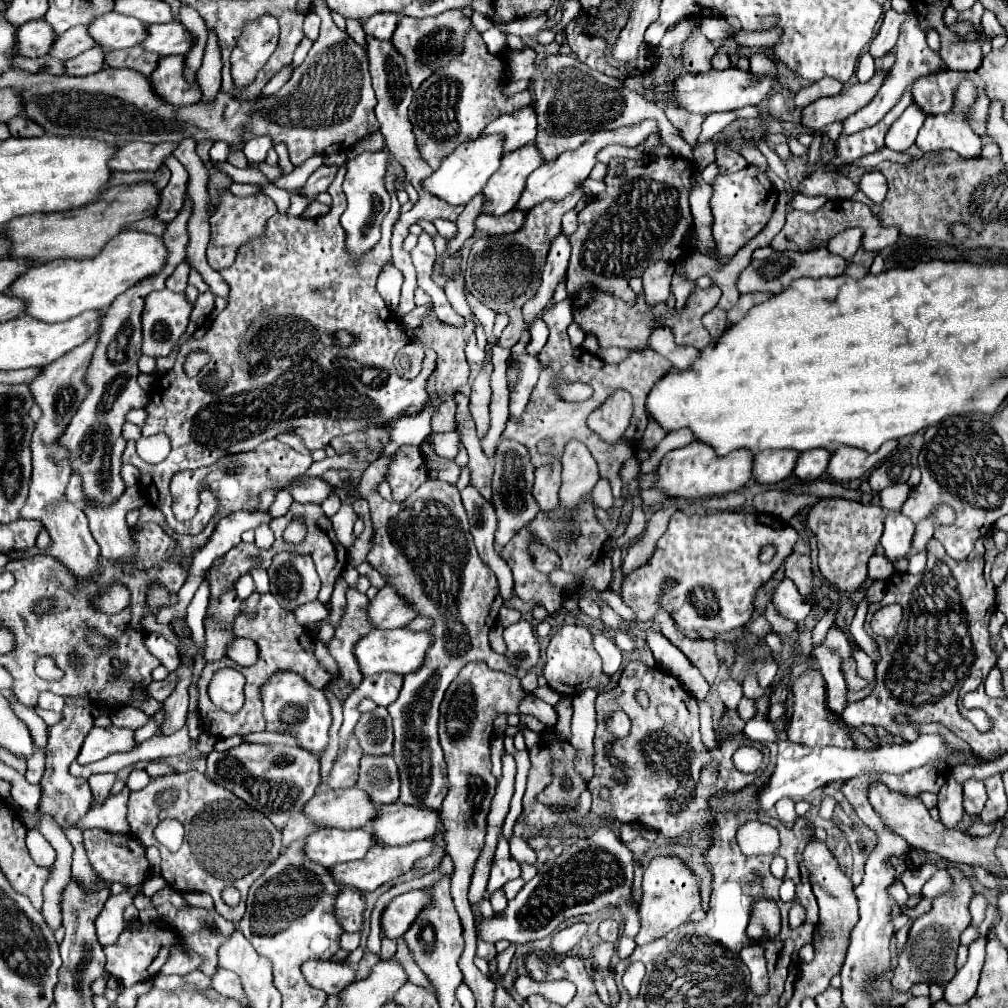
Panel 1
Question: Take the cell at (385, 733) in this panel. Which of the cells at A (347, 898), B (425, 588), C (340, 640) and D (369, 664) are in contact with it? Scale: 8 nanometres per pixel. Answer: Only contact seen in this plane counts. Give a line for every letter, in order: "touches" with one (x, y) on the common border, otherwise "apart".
A: apart
B: touches (392, 729)
C: apart
D: apart

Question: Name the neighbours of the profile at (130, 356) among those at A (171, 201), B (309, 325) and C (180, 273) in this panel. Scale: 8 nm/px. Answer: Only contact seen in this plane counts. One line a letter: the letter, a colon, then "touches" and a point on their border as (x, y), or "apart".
A: touches (178, 213)
B: touches (123, 452)
C: touches (172, 272)

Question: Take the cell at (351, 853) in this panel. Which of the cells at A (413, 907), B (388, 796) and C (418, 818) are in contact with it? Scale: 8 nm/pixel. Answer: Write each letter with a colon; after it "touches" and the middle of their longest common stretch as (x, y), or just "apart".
A: apart
B: apart
C: touches (372, 835)

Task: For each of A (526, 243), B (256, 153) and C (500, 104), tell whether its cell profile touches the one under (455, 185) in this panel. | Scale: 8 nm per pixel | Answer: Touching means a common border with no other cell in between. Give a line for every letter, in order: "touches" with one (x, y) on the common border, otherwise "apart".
A: apart
B: apart
C: touches (455, 148)

